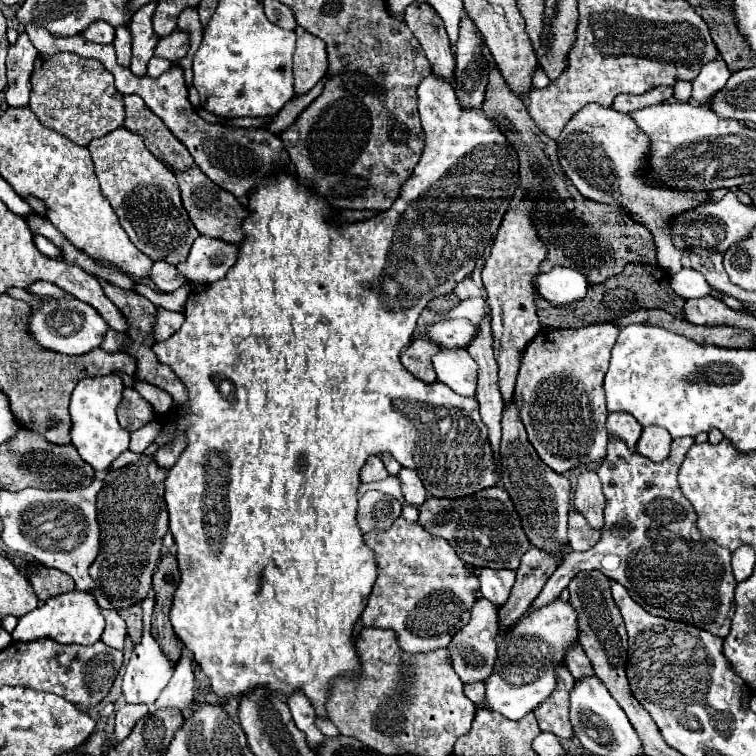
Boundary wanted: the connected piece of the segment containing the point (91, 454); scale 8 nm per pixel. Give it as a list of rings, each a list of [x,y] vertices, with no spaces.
[[[86,376],[82,378],[70,400],[70,416],[72,416],[72,444],[76,446],[82,460],[86,460],[96,470],[106,470],[124,450],[128,450],[130,432],[126,432],[116,420],[116,406],[122,398],[124,384],[120,376]]]

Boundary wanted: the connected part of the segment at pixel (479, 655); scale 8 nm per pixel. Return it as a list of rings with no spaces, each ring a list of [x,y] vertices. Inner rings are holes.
[[[478,598],[474,602],[474,608],[470,610],[470,622],[456,632],[456,636],[450,640],[448,644],[448,652],[450,652],[450,662],[454,672],[460,676],[462,682],[484,682],[490,674],[492,674],[492,666],[496,660],[496,634],[498,634],[498,608],[486,600],[486,598]]]

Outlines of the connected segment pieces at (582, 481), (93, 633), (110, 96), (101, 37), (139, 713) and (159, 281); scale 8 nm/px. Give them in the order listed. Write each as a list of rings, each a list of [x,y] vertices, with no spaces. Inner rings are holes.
[[[588,470],[582,472],[574,492],[574,508],[586,518],[588,526],[592,526],[594,530],[602,530],[604,506],[606,506],[606,496],[602,492],[596,472]]]
[[[74,590],[74,592],[52,596],[36,610],[22,616],[18,620],[18,626],[12,632],[12,638],[16,642],[34,642],[40,638],[52,638],[60,644],[94,644],[100,640],[102,630],[104,630],[104,618],[100,614],[94,596],[90,592]]]
[[[56,52],[54,56],[36,58],[30,110],[46,128],[56,130],[80,146],[88,146],[90,140],[120,128],[124,122],[122,94],[114,88],[114,76],[102,66],[102,62],[72,52]]]
[[[96,20],[94,24],[90,24],[90,28],[86,28],[86,32],[82,32],[82,36],[88,42],[112,44],[112,40],[114,40],[114,26],[112,24],[106,24],[104,20]]]
[[[122,704],[116,712],[116,730],[114,730],[116,740],[124,740],[130,734],[136,720],[140,720],[146,714],[148,714],[146,704],[144,706],[142,704]]]
[[[154,262],[152,272],[150,272],[150,280],[162,292],[172,292],[172,290],[180,288],[182,284],[186,284],[186,280],[182,278],[182,274],[178,274],[174,266],[166,266],[164,262]]]

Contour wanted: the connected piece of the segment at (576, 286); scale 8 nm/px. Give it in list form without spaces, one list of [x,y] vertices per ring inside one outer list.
[[[552,268],[548,274],[536,276],[538,292],[552,304],[568,304],[586,296],[588,280],[572,268]]]

